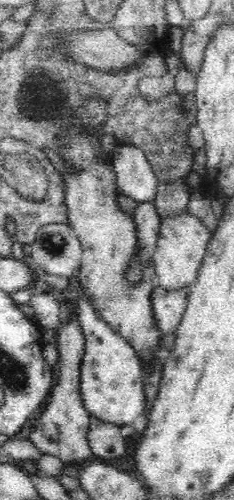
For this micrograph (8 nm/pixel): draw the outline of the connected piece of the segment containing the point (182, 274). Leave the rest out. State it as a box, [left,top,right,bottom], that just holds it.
[153,211,212,290]

